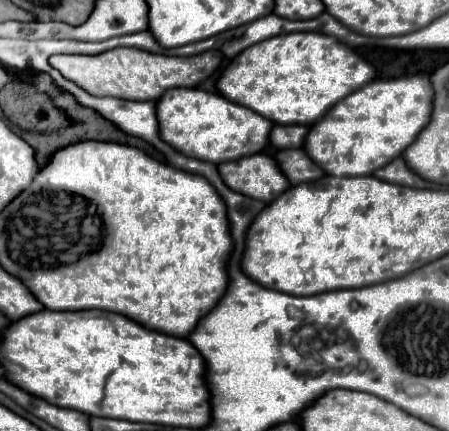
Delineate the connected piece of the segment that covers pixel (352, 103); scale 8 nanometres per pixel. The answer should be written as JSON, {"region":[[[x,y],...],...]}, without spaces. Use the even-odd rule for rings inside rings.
{"region":[[[409,76],[399,80],[373,80],[369,86],[343,98],[309,128],[303,150],[323,166],[329,176],[369,176],[383,168],[417,138],[431,118],[433,88],[427,76]]]}

